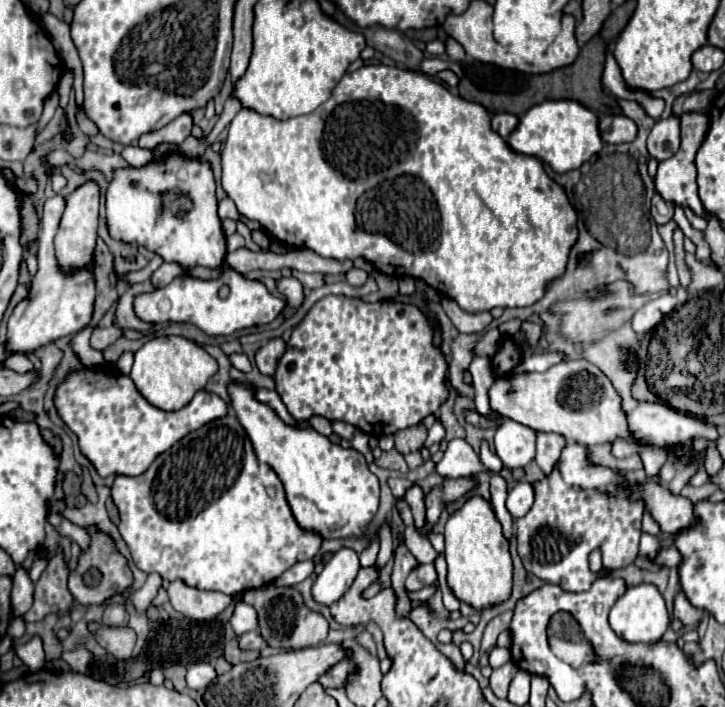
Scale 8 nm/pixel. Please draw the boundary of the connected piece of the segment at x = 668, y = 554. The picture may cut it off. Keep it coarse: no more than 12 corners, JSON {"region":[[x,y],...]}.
{"region":[[675,547],[661,549],[655,563],[677,567],[683,557]]}

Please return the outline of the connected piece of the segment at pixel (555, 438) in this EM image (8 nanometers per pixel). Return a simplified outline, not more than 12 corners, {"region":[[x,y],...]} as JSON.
{"region":[[537,433],[537,465],[547,475],[565,439]]}

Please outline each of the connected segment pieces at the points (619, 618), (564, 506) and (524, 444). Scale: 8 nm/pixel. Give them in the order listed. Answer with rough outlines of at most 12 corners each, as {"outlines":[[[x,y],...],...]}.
{"outlines":[[[629,587],[609,625],[627,643],[655,645],[669,627],[657,587]],[[557,467],[515,521],[525,571],[565,591],[637,559],[643,501]],[[507,419],[495,431],[505,467],[535,457],[535,431]]]}

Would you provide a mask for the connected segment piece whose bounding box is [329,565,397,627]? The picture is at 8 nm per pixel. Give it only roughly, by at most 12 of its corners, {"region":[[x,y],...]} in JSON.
{"region":[[375,565],[359,569],[349,591],[329,607],[339,625],[385,623],[395,613],[391,587],[371,599],[363,591],[379,579]]}

